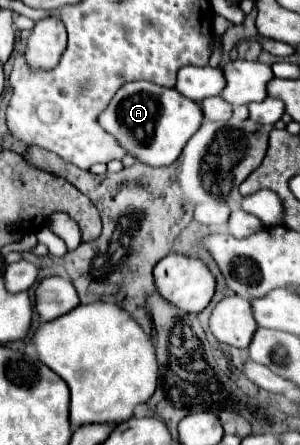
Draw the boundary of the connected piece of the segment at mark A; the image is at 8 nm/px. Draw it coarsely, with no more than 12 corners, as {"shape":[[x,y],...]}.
{"shape":[[124,84],[100,126],[150,166],[174,162],[202,124],[198,102]]}

